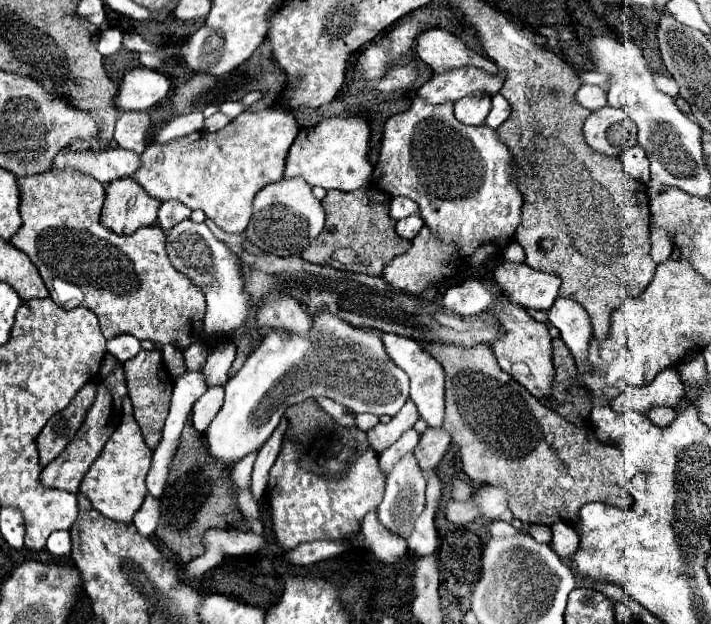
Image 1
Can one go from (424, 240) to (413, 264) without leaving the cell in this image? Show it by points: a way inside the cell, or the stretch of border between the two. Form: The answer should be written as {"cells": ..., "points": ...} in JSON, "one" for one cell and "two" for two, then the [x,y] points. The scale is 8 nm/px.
{"cells":"one","points":[[417,252]]}

